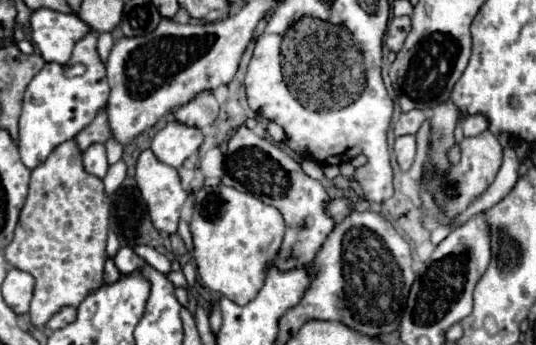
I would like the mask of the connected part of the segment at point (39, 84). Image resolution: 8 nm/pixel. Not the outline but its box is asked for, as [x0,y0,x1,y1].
[19,32,109,170]

